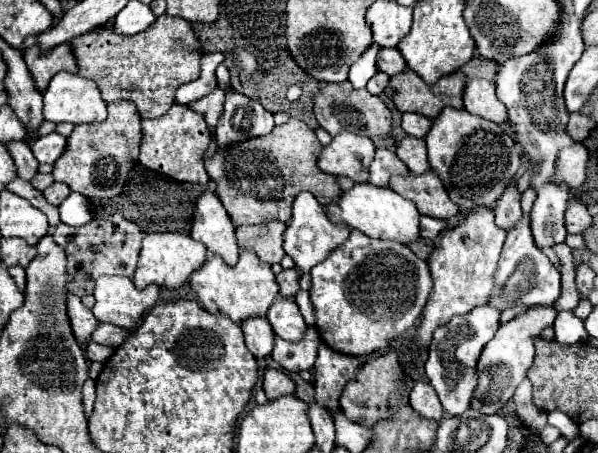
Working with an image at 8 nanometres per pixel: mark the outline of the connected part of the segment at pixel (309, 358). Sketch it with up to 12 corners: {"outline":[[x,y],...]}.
{"outline":[[308,327],[300,341],[274,337],[272,359],[282,369],[312,369],[320,337]]}

